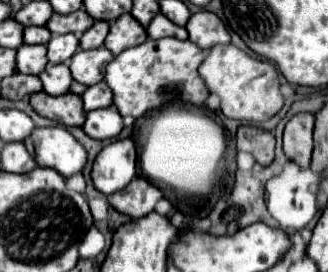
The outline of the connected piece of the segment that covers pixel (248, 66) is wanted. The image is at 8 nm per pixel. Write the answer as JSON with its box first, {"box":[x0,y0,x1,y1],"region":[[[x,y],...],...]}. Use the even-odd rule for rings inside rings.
{"box":[200,44,284,124],"region":[[[234,44],[214,46],[200,66],[200,76],[204,78],[208,90],[220,96],[222,112],[226,118],[248,124],[262,124],[274,114],[278,114],[284,106],[284,96],[280,94],[280,80],[276,66],[268,60],[244,54]]]}

